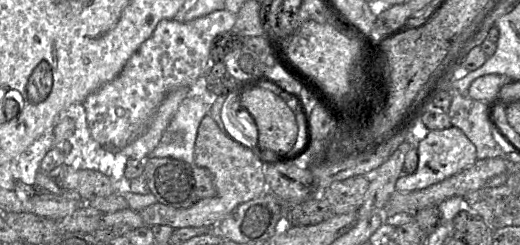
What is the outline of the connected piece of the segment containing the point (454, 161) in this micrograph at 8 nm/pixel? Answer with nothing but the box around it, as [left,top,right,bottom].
[395,126,477,192]

